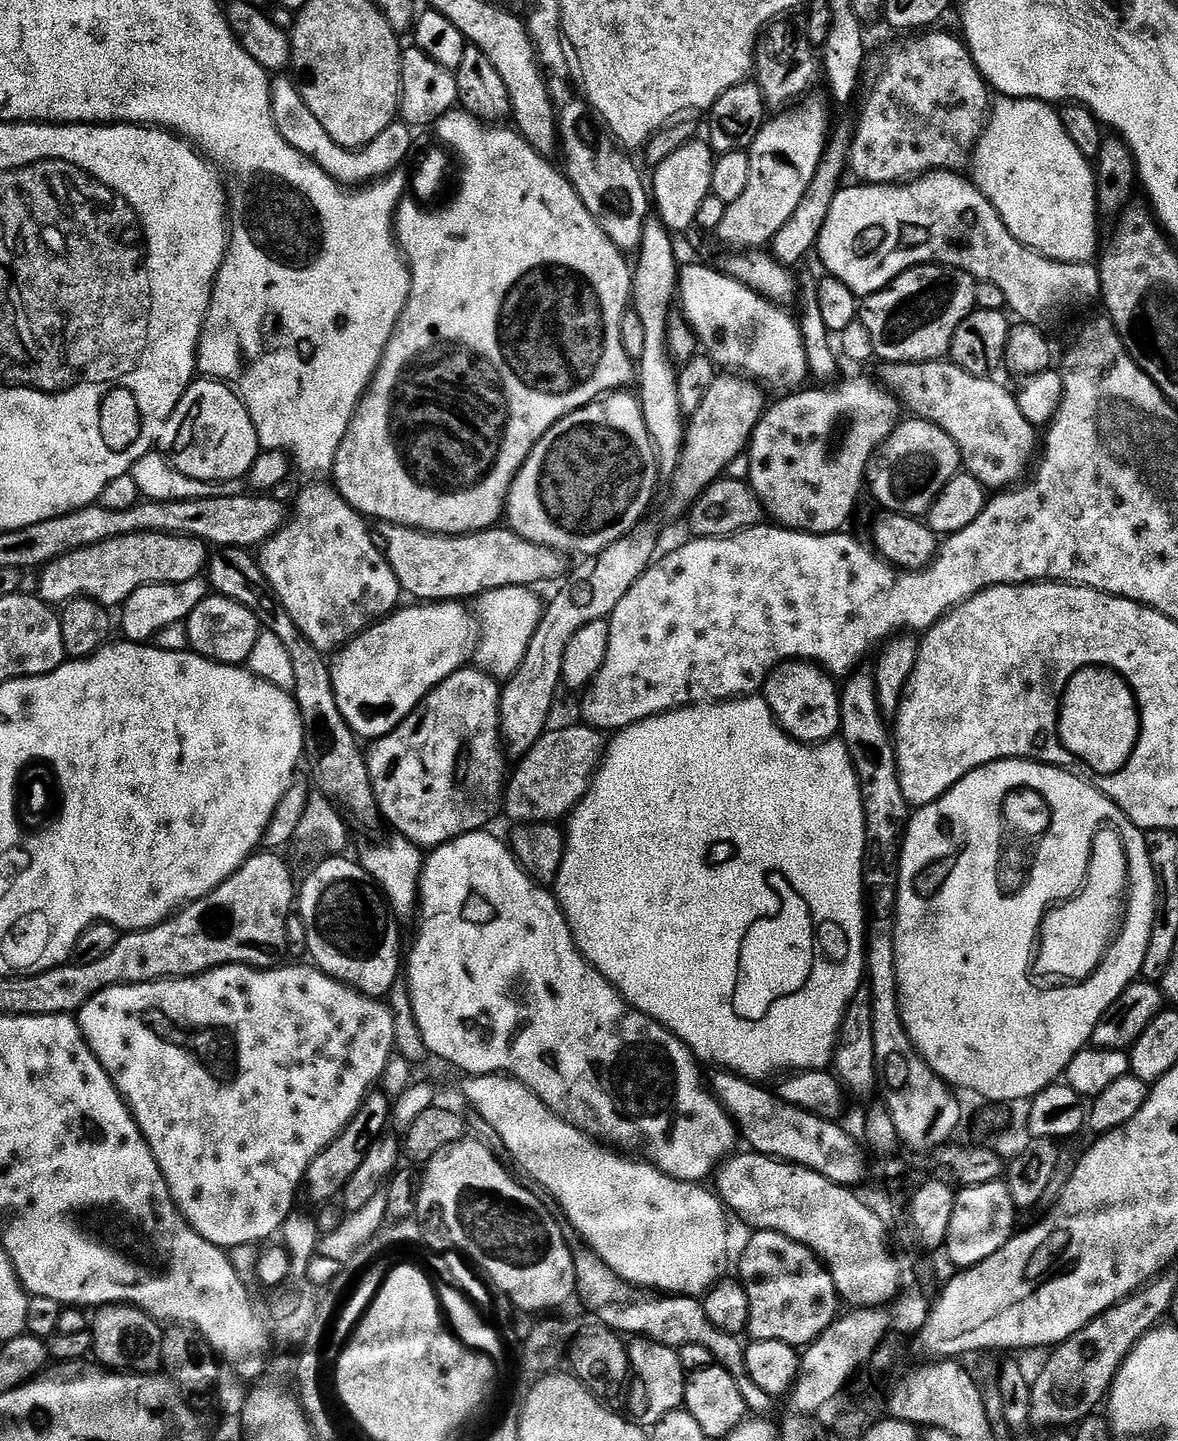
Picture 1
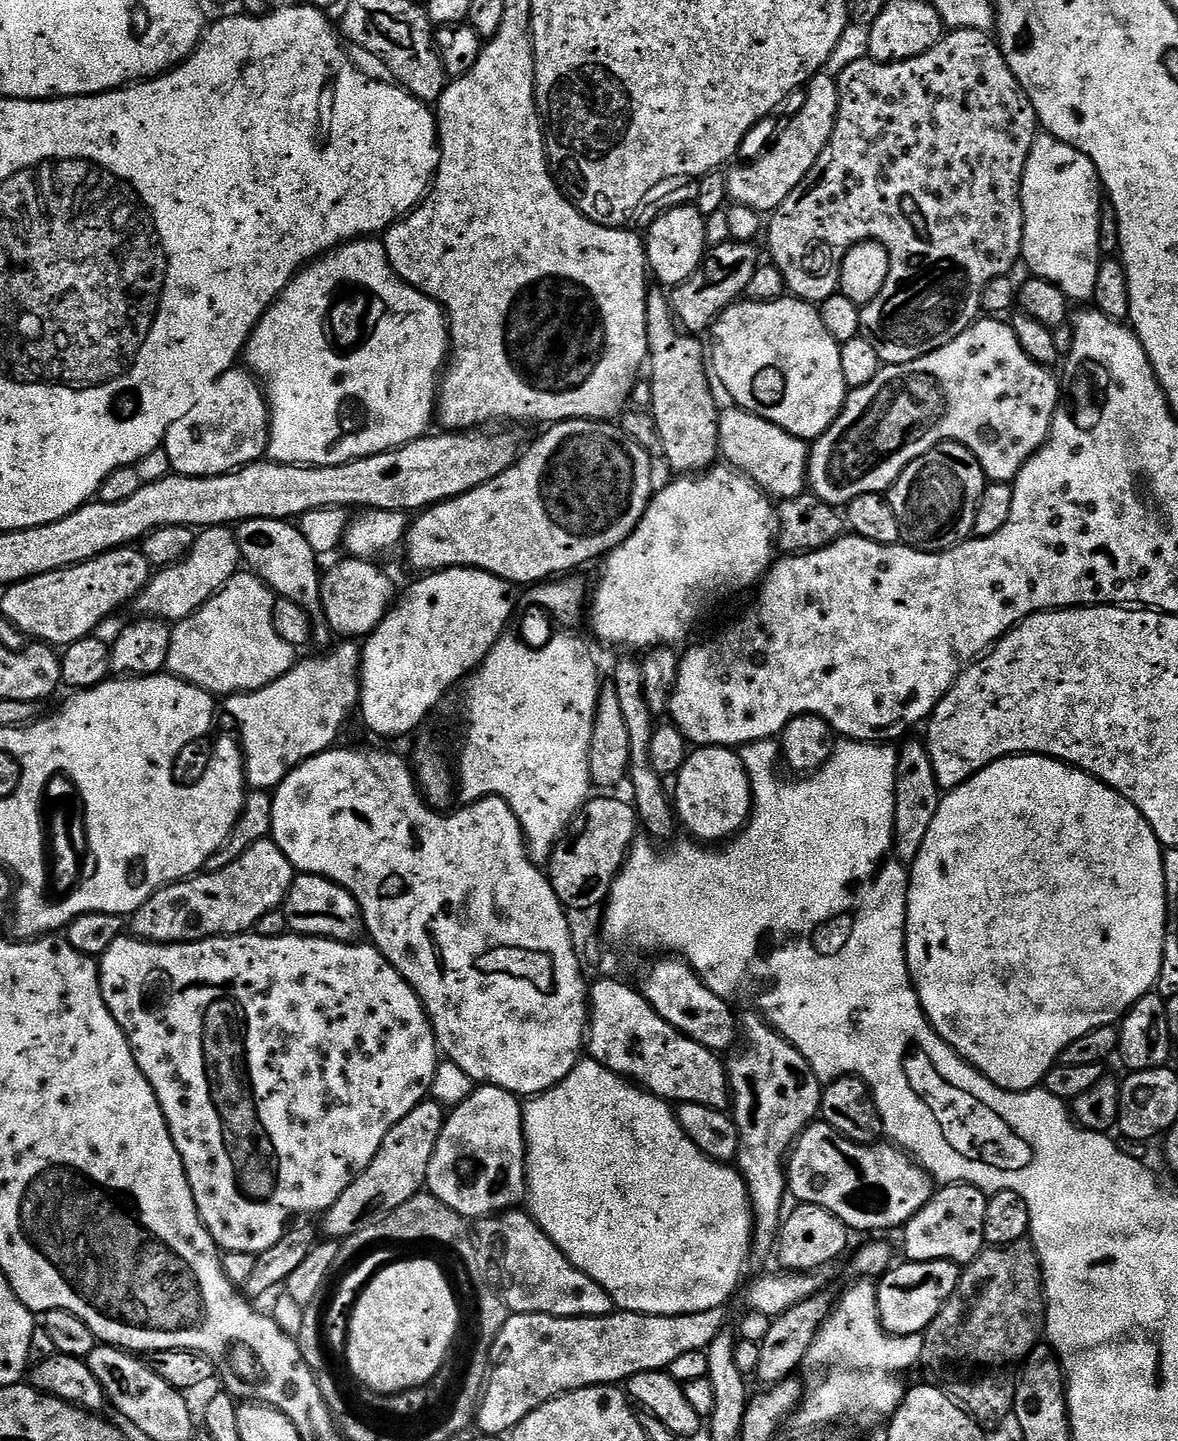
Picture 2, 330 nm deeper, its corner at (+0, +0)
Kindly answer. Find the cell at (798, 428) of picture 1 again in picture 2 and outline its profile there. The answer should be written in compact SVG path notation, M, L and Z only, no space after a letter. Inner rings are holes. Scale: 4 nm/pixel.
M1000 318L977 319L975 324L969 326L962 334L958 334L958 338L954 338L946 346L942 346L914 362L881 367L880 372L874 378L874 382L866 382L866 386L851 389L844 400L838 418L834 418L832 425L819 438L811 441L808 454L807 487L810 489L811 495L822 498L822 502L837 506L846 506L862 494L874 494L875 492L884 494L891 489L892 483L902 474L902 470L906 470L906 466L910 466L910 462L914 462L914 458L922 458L922 454L926 454L934 446L949 442L969 448L978 458L985 477L989 481L998 484L1009 483L1016 479L1017 474L1020 473L1020 467L1048 440L1048 431L1052 425L1052 419L1062 403L1061 381L1057 377L1055 380L1048 372L1051 371L1045 365L1031 360L1026 354L1026 350L1022 350L1022 346L1018 346L1018 338L1014 334L1011 323Z

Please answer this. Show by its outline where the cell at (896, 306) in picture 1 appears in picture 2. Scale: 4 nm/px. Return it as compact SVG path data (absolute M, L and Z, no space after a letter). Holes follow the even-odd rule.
M958 28L949 31L938 43L930 50L926 50L926 54L922 54L918 58L910 58L902 62L894 62L893 64L880 64L874 59L865 58L854 62L854 66L846 66L846 70L842 70L838 77L840 85L840 113L836 115L836 125L830 134L830 142L826 146L826 150L822 150L822 154L818 158L818 162L814 162L814 166L810 170L810 174L806 174L806 178L802 178L802 182L798 182L798 186L790 194L790 198L786 198L786 202L782 202L782 206L778 206L776 211L771 213L769 222L766 224L766 236L768 232L768 252L770 255L770 263L782 274L784 279L784 287L791 295L798 300L807 300L809 304L821 305L826 298L837 295L840 282L841 263L845 260L846 254L856 244L862 241L877 240L879 244L883 244L884 249L888 252L890 258L890 270L886 274L886 282L882 286L882 290L878 290L878 298L874 298L869 304L863 305L860 310L860 331L863 339L870 342L870 346L874 346L874 350L878 350L878 358L881 365L905 364L906 362L914 362L918 358L922 358L926 354L930 354L934 350L938 350L942 346L946 346L954 338L958 338L958 334L965 332L969 326L975 324L981 315L980 299L982 298L982 286L986 286L986 282L990 282L999 276L1007 276L1013 270L1012 267L1018 264L1024 251L1024 211L1022 210L1022 198L1020 197L1020 187L1022 186L1022 178L1026 170L1026 162L1030 150L1034 146L1038 135L1038 121L1036 119L1036 111L1030 102L1030 98L1022 90L1022 86L1018 82L1018 78L1014 78L1014 74L1010 70L1010 66L1006 62L1006 58L1000 52L999 47L994 43L993 37L986 32L978 30L966 30Z

